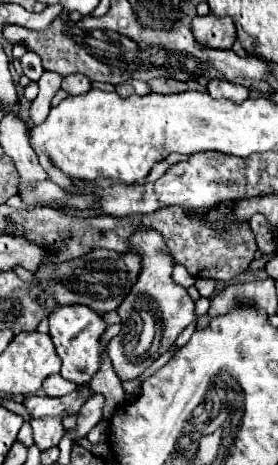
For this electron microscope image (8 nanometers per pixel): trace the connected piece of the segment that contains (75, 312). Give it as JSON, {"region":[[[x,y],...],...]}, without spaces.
{"region":[[[58,306],[48,320],[50,320],[50,338],[56,346],[56,352],[62,354],[62,376],[78,386],[88,384],[92,376],[100,370],[102,354],[106,352],[106,348],[100,344],[102,334],[106,330],[102,316],[84,306]]]}

